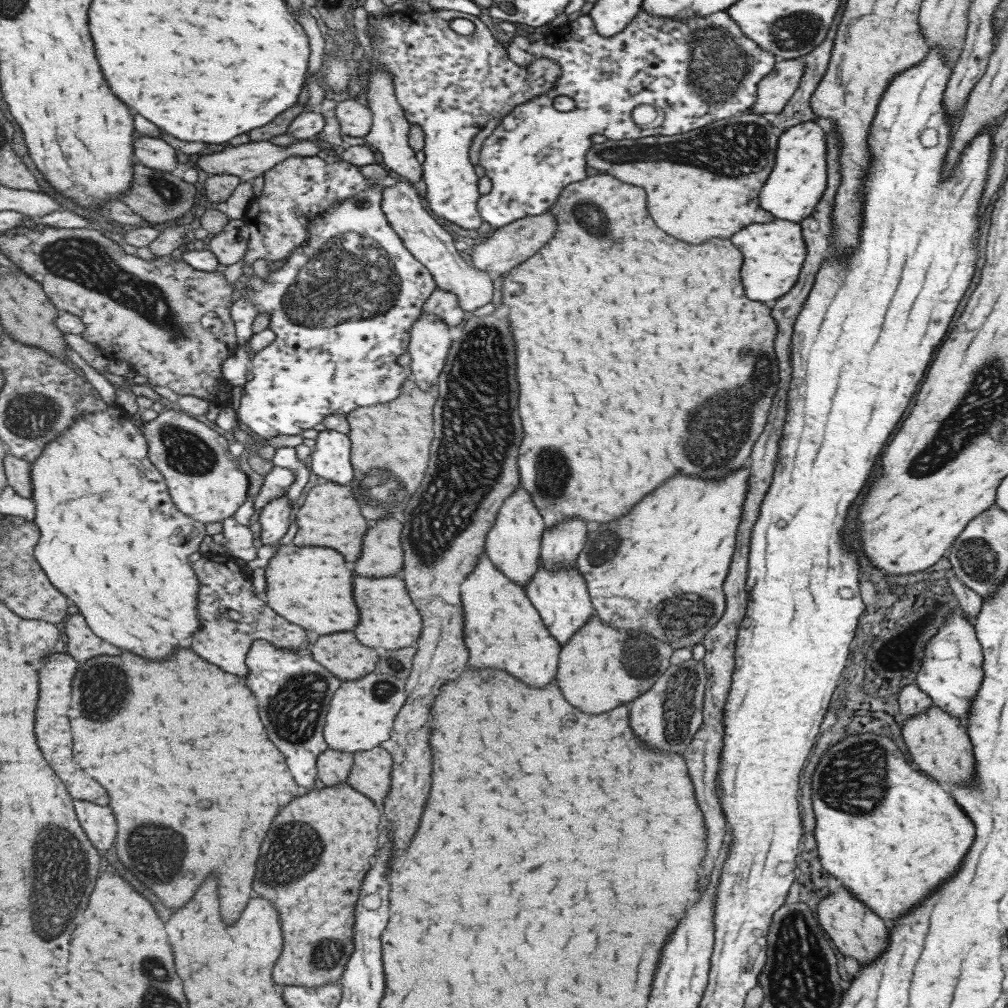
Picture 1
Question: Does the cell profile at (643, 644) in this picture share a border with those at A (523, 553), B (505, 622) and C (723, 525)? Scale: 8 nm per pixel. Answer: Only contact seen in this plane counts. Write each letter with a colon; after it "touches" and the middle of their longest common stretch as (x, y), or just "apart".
A: apart
B: touches (556, 663)
C: touches (632, 631)

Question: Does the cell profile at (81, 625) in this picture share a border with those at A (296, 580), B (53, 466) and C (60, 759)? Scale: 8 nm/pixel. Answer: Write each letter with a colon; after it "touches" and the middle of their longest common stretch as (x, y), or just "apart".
A: apart
B: touches (98, 634)
C: touches (73, 656)

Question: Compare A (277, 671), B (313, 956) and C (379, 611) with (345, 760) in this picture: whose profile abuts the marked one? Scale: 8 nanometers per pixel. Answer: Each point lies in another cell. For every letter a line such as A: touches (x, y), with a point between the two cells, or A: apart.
A: touches (317, 760)
B: touches (336, 783)
C: apart

